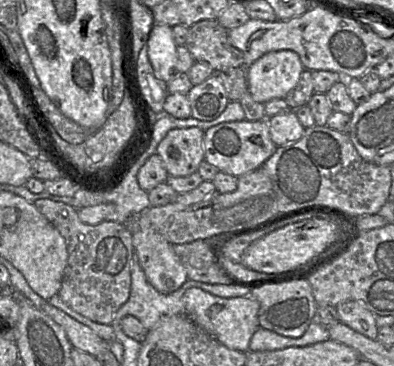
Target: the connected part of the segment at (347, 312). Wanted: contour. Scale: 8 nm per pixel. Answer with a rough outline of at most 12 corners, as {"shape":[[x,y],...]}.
{"shape":[[356,300],[337,305],[341,323],[377,338],[375,315]]}

